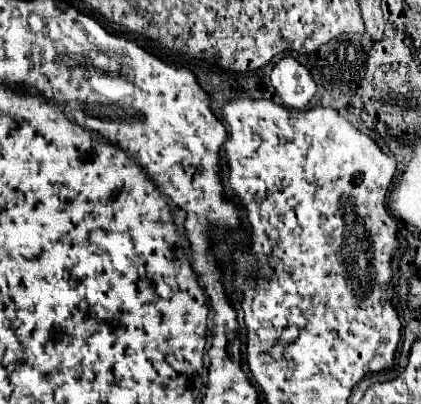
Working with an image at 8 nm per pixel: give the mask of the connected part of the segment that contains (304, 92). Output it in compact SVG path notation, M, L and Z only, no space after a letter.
M291 56L273 66L271 84L287 108L303 108L317 90L309 70Z

